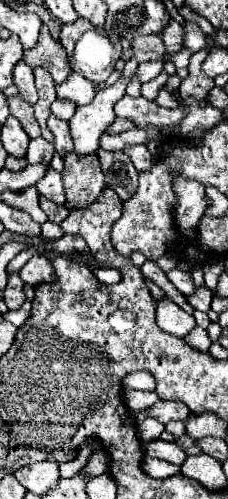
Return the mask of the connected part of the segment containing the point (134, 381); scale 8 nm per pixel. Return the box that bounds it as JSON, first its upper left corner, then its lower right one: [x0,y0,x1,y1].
[123,371,155,391]

